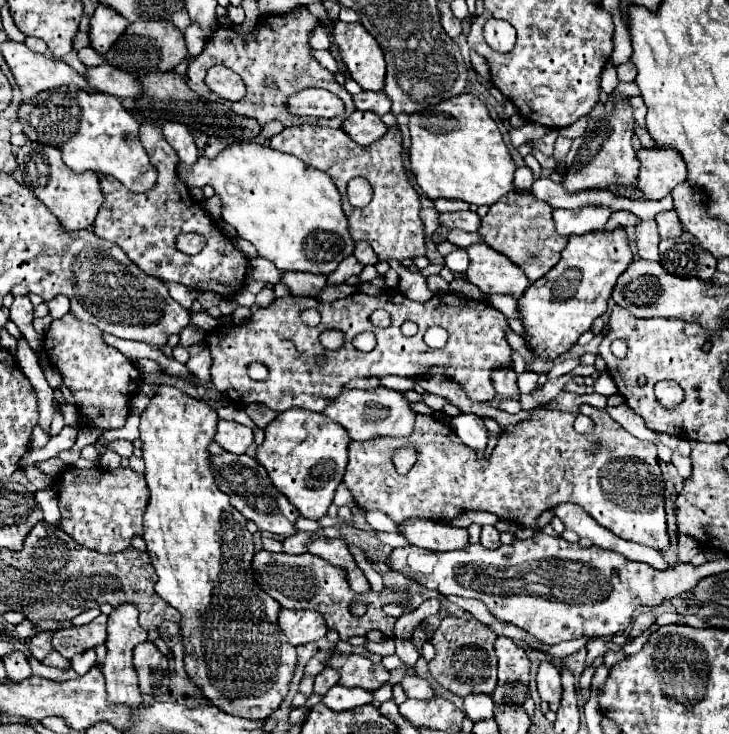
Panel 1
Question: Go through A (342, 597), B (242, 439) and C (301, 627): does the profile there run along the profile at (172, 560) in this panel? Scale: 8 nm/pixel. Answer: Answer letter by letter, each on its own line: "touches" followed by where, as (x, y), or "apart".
A: touches (260, 586)
B: touches (216, 430)
C: touches (283, 631)

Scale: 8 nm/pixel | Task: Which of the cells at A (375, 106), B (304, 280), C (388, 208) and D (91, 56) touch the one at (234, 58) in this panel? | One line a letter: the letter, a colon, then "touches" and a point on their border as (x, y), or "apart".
A: touches (353, 102)
B: apart
C: touches (314, 124)
D: apart

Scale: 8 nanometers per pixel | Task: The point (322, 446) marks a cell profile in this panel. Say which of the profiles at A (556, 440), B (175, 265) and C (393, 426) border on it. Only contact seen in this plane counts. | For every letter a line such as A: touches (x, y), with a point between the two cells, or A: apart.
A: touches (347, 461)
B: apart
C: touches (338, 425)

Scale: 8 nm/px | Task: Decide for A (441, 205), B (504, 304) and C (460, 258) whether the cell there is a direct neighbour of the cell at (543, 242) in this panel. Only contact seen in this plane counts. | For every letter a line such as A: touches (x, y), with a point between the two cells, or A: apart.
A: apart
B: apart
C: apart

